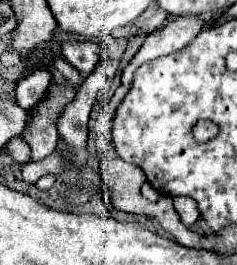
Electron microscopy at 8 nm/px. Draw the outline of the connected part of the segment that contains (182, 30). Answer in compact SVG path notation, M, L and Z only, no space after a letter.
M178 17L178 19L168 21L168 25L164 29L150 33L146 37L144 45L140 47L140 51L134 55L134 59L128 63L128 67L122 71L122 85L126 89L130 89L134 71L142 63L154 61L162 55L170 55L170 53L186 47L200 33L202 25L204 25L204 21L200 17Z

